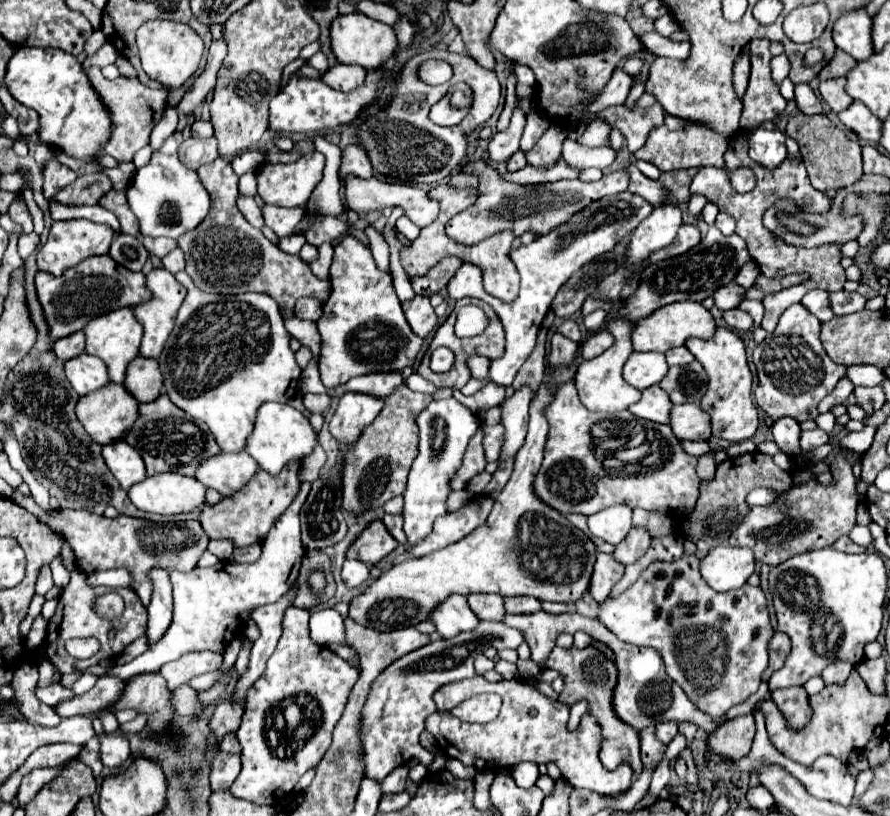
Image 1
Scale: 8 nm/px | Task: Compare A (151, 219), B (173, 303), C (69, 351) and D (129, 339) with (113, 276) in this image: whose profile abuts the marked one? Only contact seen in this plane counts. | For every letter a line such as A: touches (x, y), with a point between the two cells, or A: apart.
A: apart
B: touches (149, 290)
C: touches (69, 335)
D: touches (105, 314)

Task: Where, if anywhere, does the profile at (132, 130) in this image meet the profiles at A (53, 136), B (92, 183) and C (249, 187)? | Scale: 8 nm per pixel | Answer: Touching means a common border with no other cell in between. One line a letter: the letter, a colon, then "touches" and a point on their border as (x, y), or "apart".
A: touches (105, 108)
B: apart
C: apart

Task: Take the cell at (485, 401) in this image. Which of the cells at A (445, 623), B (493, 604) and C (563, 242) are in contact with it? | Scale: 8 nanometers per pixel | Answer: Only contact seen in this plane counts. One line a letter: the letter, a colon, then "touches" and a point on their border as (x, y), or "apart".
A: apart
B: apart
C: touches (497, 383)

